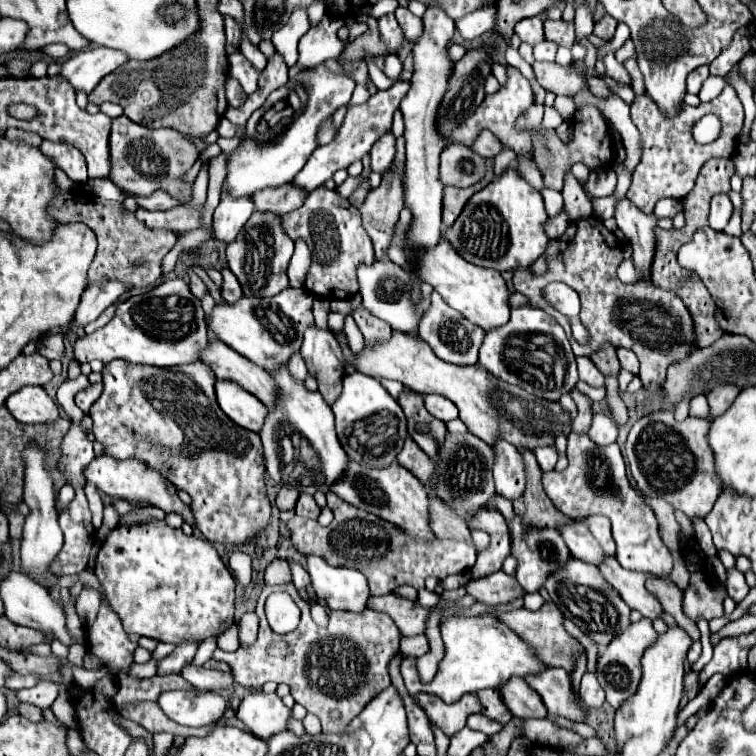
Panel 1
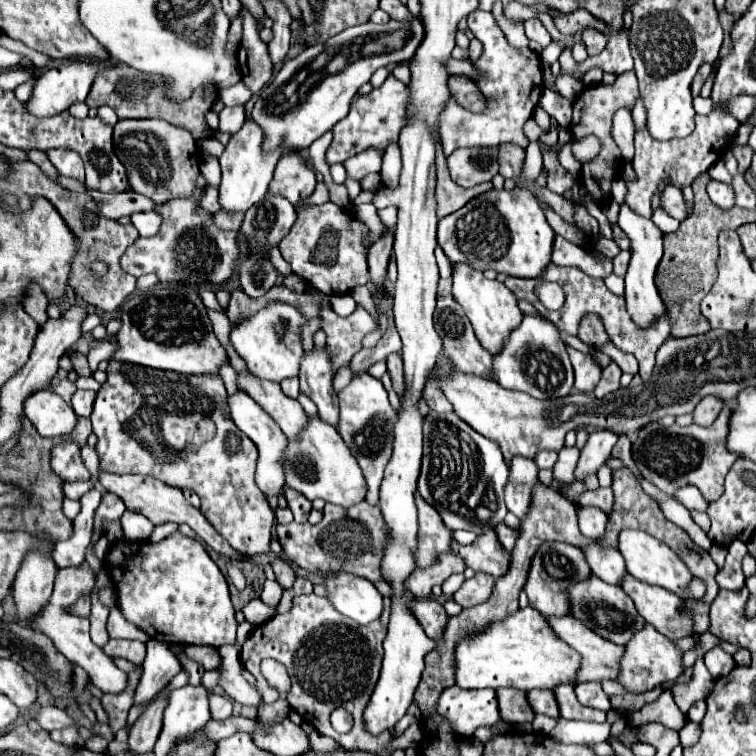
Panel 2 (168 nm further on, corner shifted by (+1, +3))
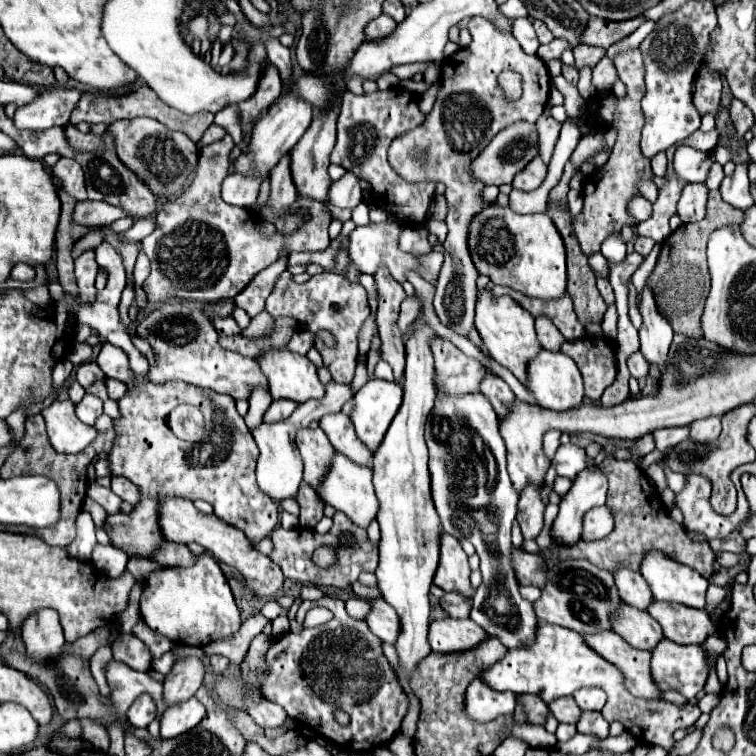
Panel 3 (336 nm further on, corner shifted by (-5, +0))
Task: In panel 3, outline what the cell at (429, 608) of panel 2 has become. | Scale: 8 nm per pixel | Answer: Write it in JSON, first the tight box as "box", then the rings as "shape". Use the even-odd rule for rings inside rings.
{"box":[430,619,488,653],"shape":[[[438,619],[430,625],[430,647],[436,653],[462,653],[484,641],[488,633],[480,629],[472,619]]]}

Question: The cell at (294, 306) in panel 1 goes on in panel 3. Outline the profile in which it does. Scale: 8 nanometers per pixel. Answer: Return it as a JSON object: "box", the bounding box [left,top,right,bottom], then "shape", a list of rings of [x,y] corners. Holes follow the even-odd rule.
{"box":[258,349,326,405],"shape":[[[272,349],[258,359],[260,369],[268,377],[272,399],[290,399],[298,405],[324,397],[326,389],[316,375],[316,367],[298,353],[288,349]]]}

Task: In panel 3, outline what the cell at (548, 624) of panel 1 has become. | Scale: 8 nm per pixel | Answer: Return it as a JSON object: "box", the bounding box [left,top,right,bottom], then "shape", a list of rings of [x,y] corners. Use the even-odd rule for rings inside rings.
{"box":[584,631,662,699],"shape":[[[600,631],[584,635],[586,643],[596,649],[598,655],[616,665],[626,679],[628,691],[640,699],[662,699],[662,691],[654,685],[650,675],[650,651],[640,651],[628,645],[620,635],[612,631]]]}

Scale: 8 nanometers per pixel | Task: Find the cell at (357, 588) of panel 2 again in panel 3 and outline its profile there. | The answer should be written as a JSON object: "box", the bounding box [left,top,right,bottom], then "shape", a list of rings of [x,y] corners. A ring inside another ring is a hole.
{"box":[366,599,400,645],"shape":[[[374,599],[370,601],[370,605],[372,605],[372,613],[366,617],[370,631],[378,635],[384,643],[396,645],[396,637],[400,635],[398,613],[384,599]]]}

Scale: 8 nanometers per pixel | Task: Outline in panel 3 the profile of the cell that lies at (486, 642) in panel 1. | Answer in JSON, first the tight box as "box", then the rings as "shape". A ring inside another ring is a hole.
{"box":[480,623,700,751],"shape":[[[550,623],[538,625],[538,635],[532,647],[528,649],[510,649],[502,661],[486,669],[480,677],[486,679],[486,683],[492,689],[498,691],[514,691],[520,693],[534,693],[546,703],[572,695],[580,687],[598,687],[608,695],[608,703],[601,713],[606,721],[618,721],[624,725],[628,733],[632,733],[636,739],[648,743],[648,745],[660,745],[666,751],[672,749],[674,739],[672,733],[676,729],[686,729],[696,723],[700,717],[700,709],[694,703],[688,703],[686,707],[676,707],[668,701],[644,701],[634,697],[626,685],[620,669],[612,667],[610,661],[596,655],[594,649],[584,645],[584,637],[576,631],[570,631],[566,627],[556,627]]]}

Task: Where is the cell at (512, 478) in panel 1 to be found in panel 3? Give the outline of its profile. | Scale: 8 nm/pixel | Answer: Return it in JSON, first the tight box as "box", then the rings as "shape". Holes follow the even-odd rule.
{"box":[518,485,544,539],"shape":[[[528,485],[520,493],[518,523],[524,539],[536,539],[544,527],[544,503],[540,497],[540,489],[536,489],[534,485]]]}

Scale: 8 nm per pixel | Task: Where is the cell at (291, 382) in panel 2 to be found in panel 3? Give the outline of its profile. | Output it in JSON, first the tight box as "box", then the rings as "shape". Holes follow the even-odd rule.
{"box":[264,399,298,423],"shape":[[[280,399],[280,401],[272,401],[272,405],[266,409],[264,413],[264,423],[276,423],[276,421],[284,421],[286,417],[292,415],[292,411],[296,409],[298,405],[292,403],[292,401],[286,401],[286,399]]]}

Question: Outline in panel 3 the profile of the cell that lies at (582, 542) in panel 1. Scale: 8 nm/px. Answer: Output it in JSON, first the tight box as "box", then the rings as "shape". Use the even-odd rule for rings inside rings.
{"box":[614,569,654,611],"shape":[[[620,569],[614,573],[616,579],[616,587],[620,591],[620,597],[626,605],[632,605],[636,609],[646,611],[648,605],[652,605],[654,597],[652,591],[648,589],[648,583],[644,581],[644,577],[636,571],[630,569]]]}

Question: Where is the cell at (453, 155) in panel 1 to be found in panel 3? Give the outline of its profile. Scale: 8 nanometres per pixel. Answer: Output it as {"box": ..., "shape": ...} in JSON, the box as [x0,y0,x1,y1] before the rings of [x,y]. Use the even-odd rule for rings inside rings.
{"box":[472,121,538,185],"shape":[[[516,121],[516,125],[508,125],[508,129],[502,129],[492,141],[490,145],[472,161],[472,175],[480,181],[484,181],[486,185],[504,185],[504,183],[512,183],[514,175],[520,173],[520,169],[524,169],[524,165],[528,165],[528,161],[532,161],[532,157],[538,155],[538,131],[534,123],[528,121]]]}

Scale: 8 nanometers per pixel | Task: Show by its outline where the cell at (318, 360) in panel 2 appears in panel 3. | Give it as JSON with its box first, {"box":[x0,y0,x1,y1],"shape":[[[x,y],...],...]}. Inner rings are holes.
{"box":[320,413,372,467],"shape":[[[342,413],[326,415],[322,417],[320,427],[328,435],[330,443],[338,453],[344,453],[356,465],[362,465],[362,467],[370,465],[372,451],[356,437],[356,431],[352,429],[352,421],[348,415],[342,415]]]}

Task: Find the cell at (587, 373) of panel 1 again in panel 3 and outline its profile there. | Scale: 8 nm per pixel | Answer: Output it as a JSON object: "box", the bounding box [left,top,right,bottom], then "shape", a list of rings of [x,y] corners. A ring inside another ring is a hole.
{"box":[560,335,616,401],"shape":[[[586,335],[580,341],[564,341],[560,351],[576,361],[584,377],[586,397],[590,401],[600,401],[604,389],[616,379],[616,341]]]}

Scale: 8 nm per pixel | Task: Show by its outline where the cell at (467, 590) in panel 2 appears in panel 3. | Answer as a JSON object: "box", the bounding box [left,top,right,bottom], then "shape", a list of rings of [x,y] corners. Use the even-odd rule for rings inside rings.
{"box":[440,593,472,619],"shape":[[[444,593],[444,597],[440,599],[440,607],[452,619],[466,619],[470,609],[472,609],[472,601],[462,597],[462,595],[458,595],[458,593]]]}

